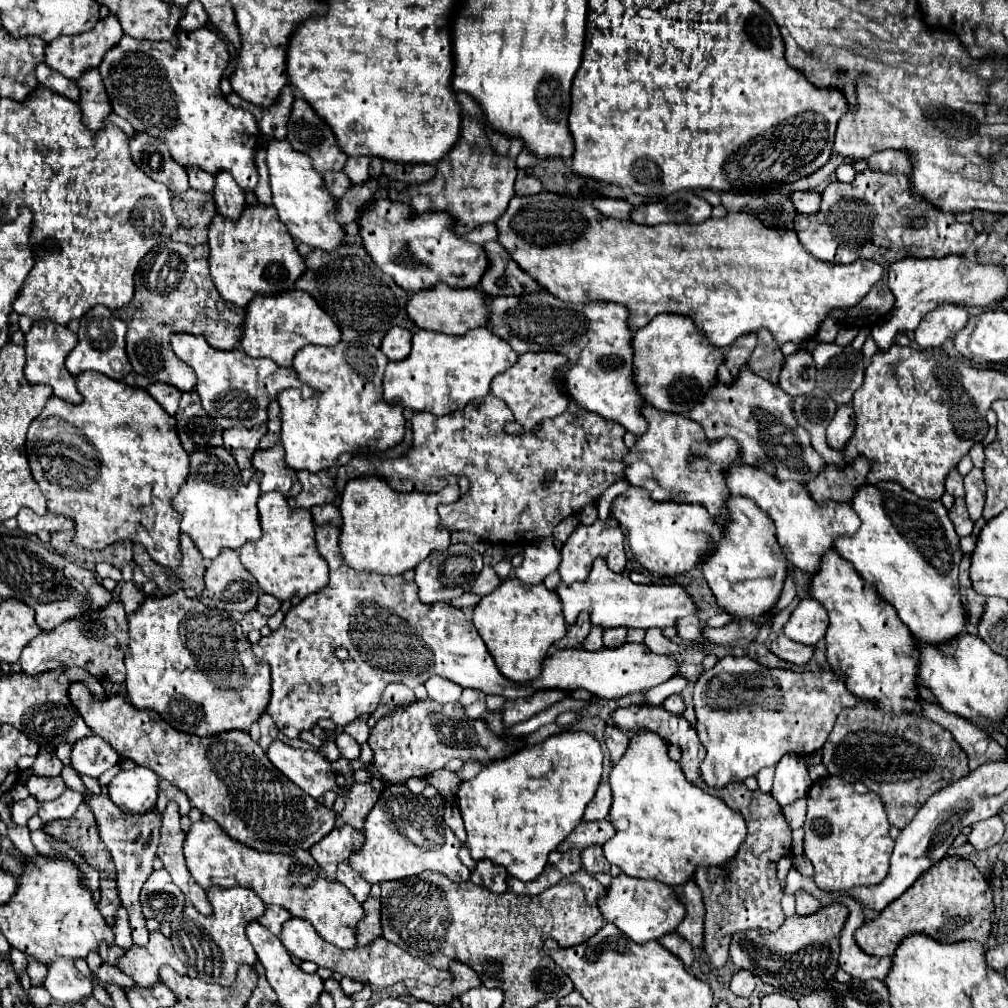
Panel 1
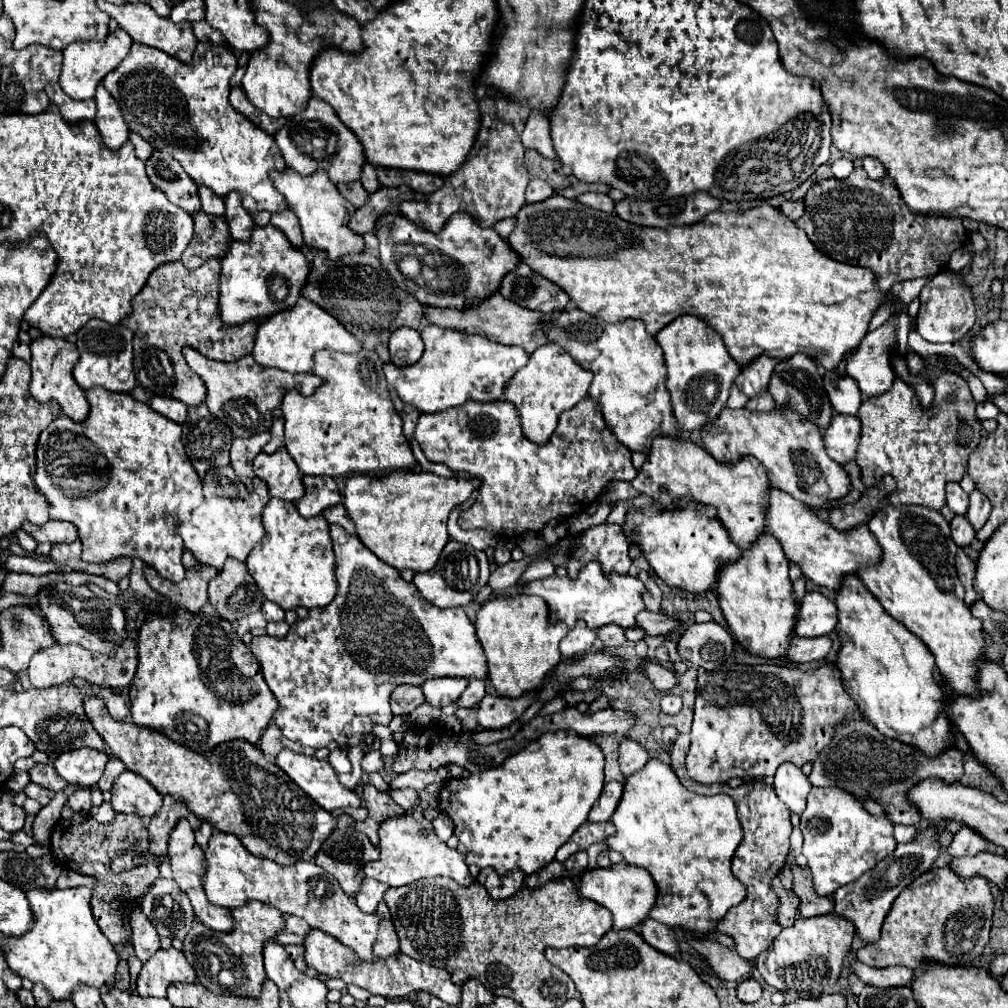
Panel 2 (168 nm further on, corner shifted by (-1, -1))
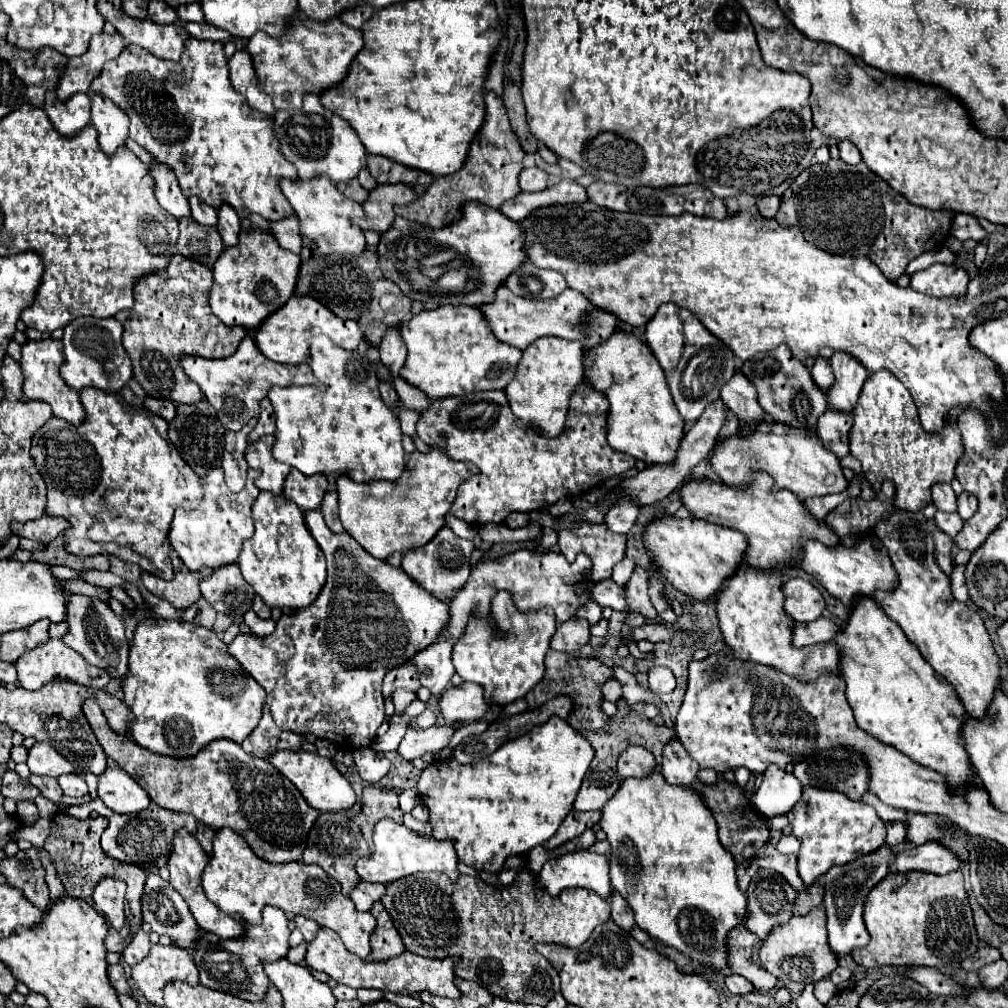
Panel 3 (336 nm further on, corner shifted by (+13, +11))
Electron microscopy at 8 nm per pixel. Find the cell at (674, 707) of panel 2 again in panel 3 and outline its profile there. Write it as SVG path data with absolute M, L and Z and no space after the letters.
M656 665L647 673L648 683L650 683L650 691L656 695L664 695L664 693L672 693L676 687L676 677L668 667Z

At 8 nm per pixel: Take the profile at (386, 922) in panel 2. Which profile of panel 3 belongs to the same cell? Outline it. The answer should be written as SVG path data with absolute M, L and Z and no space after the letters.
M376 903L370 911L376 921L378 921L378 927L372 935L372 955L370 959L380 959L380 961L386 961L386 959L392 959L392 957L398 957L406 951L390 915L386 913L386 909L382 907L382 903Z

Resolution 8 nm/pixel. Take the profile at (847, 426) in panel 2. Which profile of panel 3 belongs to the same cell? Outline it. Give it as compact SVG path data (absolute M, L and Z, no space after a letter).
M826 411L822 419L818 419L818 435L828 451L832 451L838 459L848 455L848 433L852 427L852 415L840 415L840 411Z

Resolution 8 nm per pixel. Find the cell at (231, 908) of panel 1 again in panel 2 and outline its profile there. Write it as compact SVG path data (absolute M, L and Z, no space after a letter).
M248 901L244 907L232 909L234 927L228 933L214 931L206 925L194 921L190 933L184 937L186 961L196 971L196 983L204 985L212 993L232 993L244 997L256 997L260 985L266 979L262 965L262 943L274 939L274 935L284 927L282 913L260 901Z

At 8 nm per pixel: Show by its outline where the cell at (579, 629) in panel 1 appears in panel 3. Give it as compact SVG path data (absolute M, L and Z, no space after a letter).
M568 619L566 623L560 623L554 637L552 637L552 649L572 653L582 649L590 641L590 623L586 619Z

